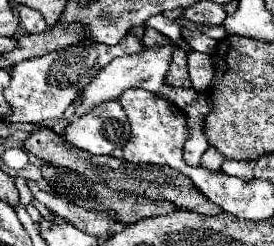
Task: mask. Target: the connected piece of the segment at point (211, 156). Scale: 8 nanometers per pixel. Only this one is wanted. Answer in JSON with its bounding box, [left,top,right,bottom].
[202,146,224,170]

